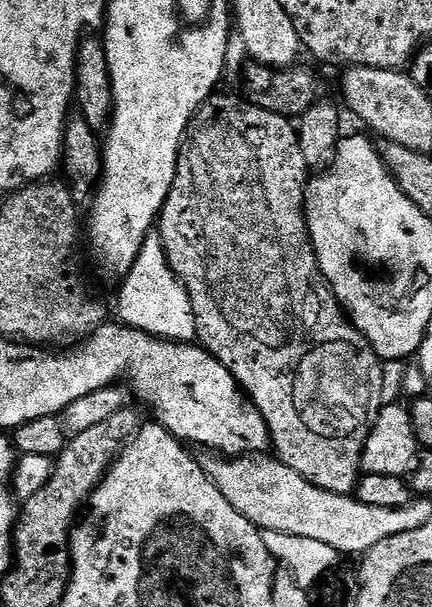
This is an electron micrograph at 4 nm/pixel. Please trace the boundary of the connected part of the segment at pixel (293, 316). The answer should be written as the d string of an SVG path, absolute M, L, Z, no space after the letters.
M216 93L210 99L206 99L191 118L191 124L187 126L187 133L183 137L183 144L179 146L177 173L173 177L169 197L162 211L159 212L157 232L163 241L168 264L183 283L189 301L192 302L198 342L204 351L208 351L214 359L221 361L221 365L225 365L225 369L229 369L232 377L239 382L243 394L259 410L261 417L265 417L265 425L271 434L270 450L274 458L289 469L293 469L293 473L301 473L305 481L329 493L351 495L358 487L361 478L365 441L377 421L377 413L385 405L384 364L375 350L368 345L366 337L347 318L338 297L331 292L327 285L327 278L319 268L311 244L311 234L307 232L307 212L303 210L303 200L309 182L309 168L305 161L305 153L301 153L296 124L286 115L269 113L269 109L255 107L242 98L239 99Z

